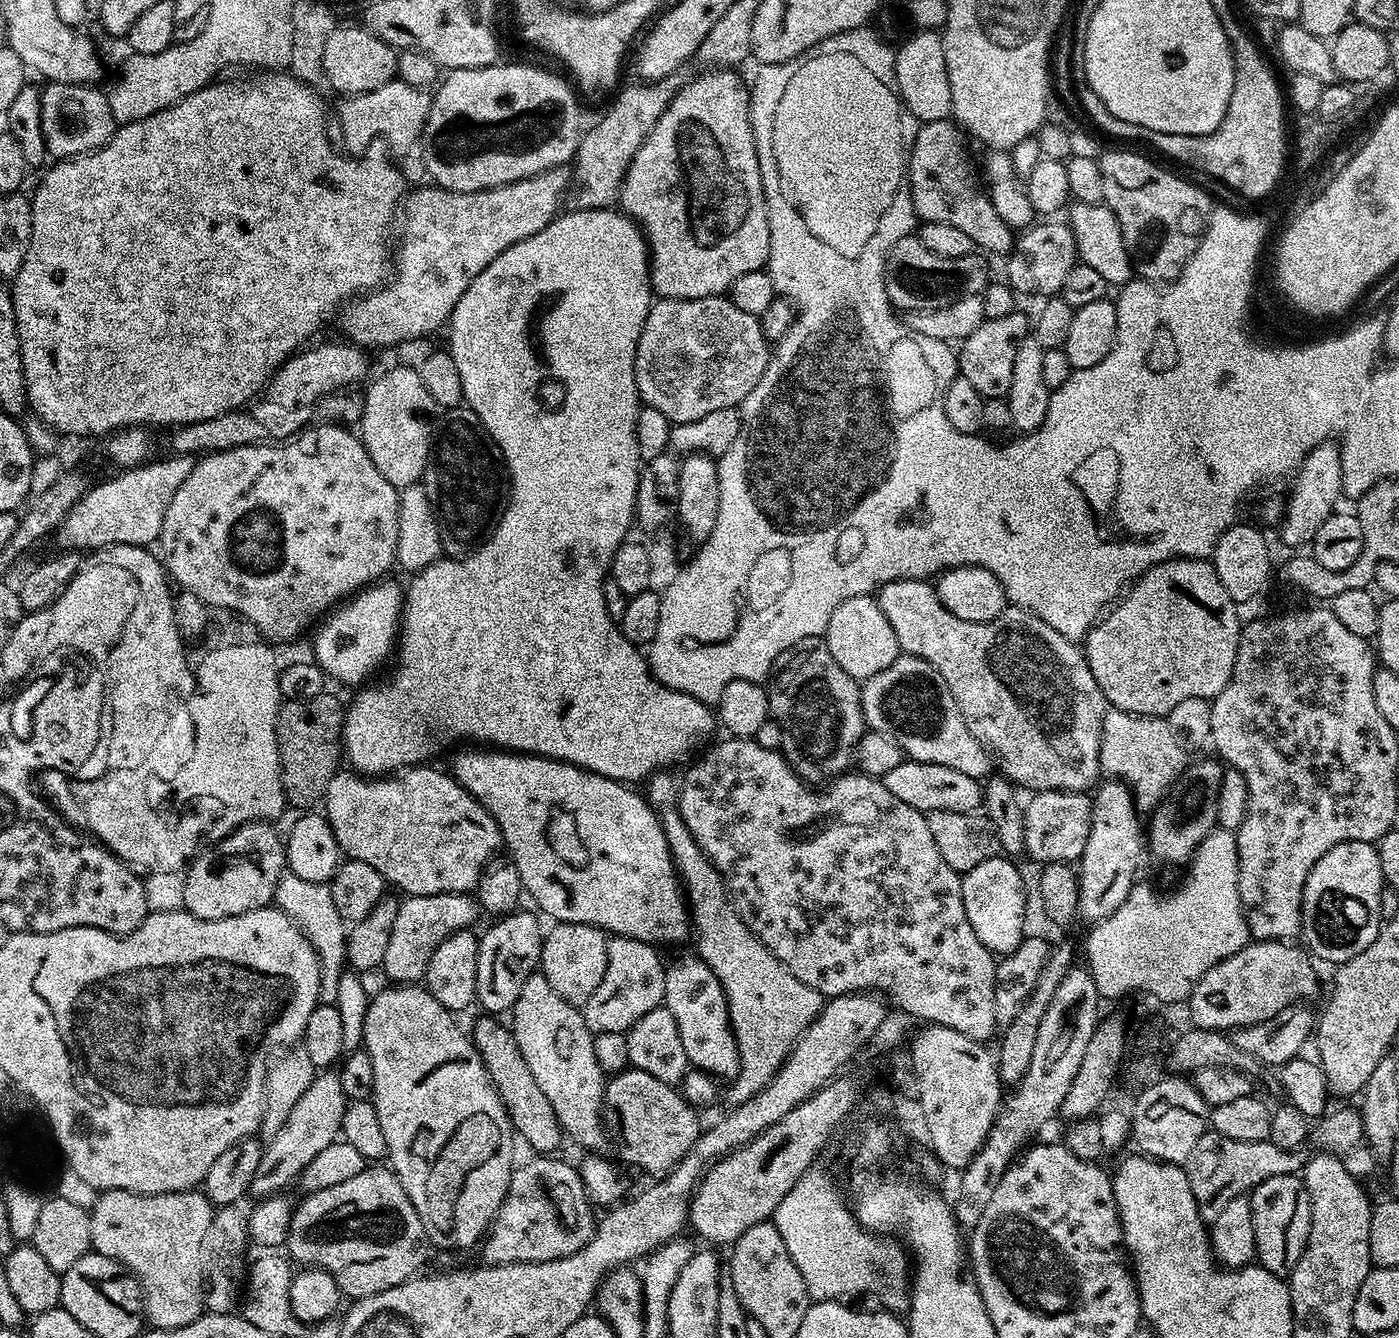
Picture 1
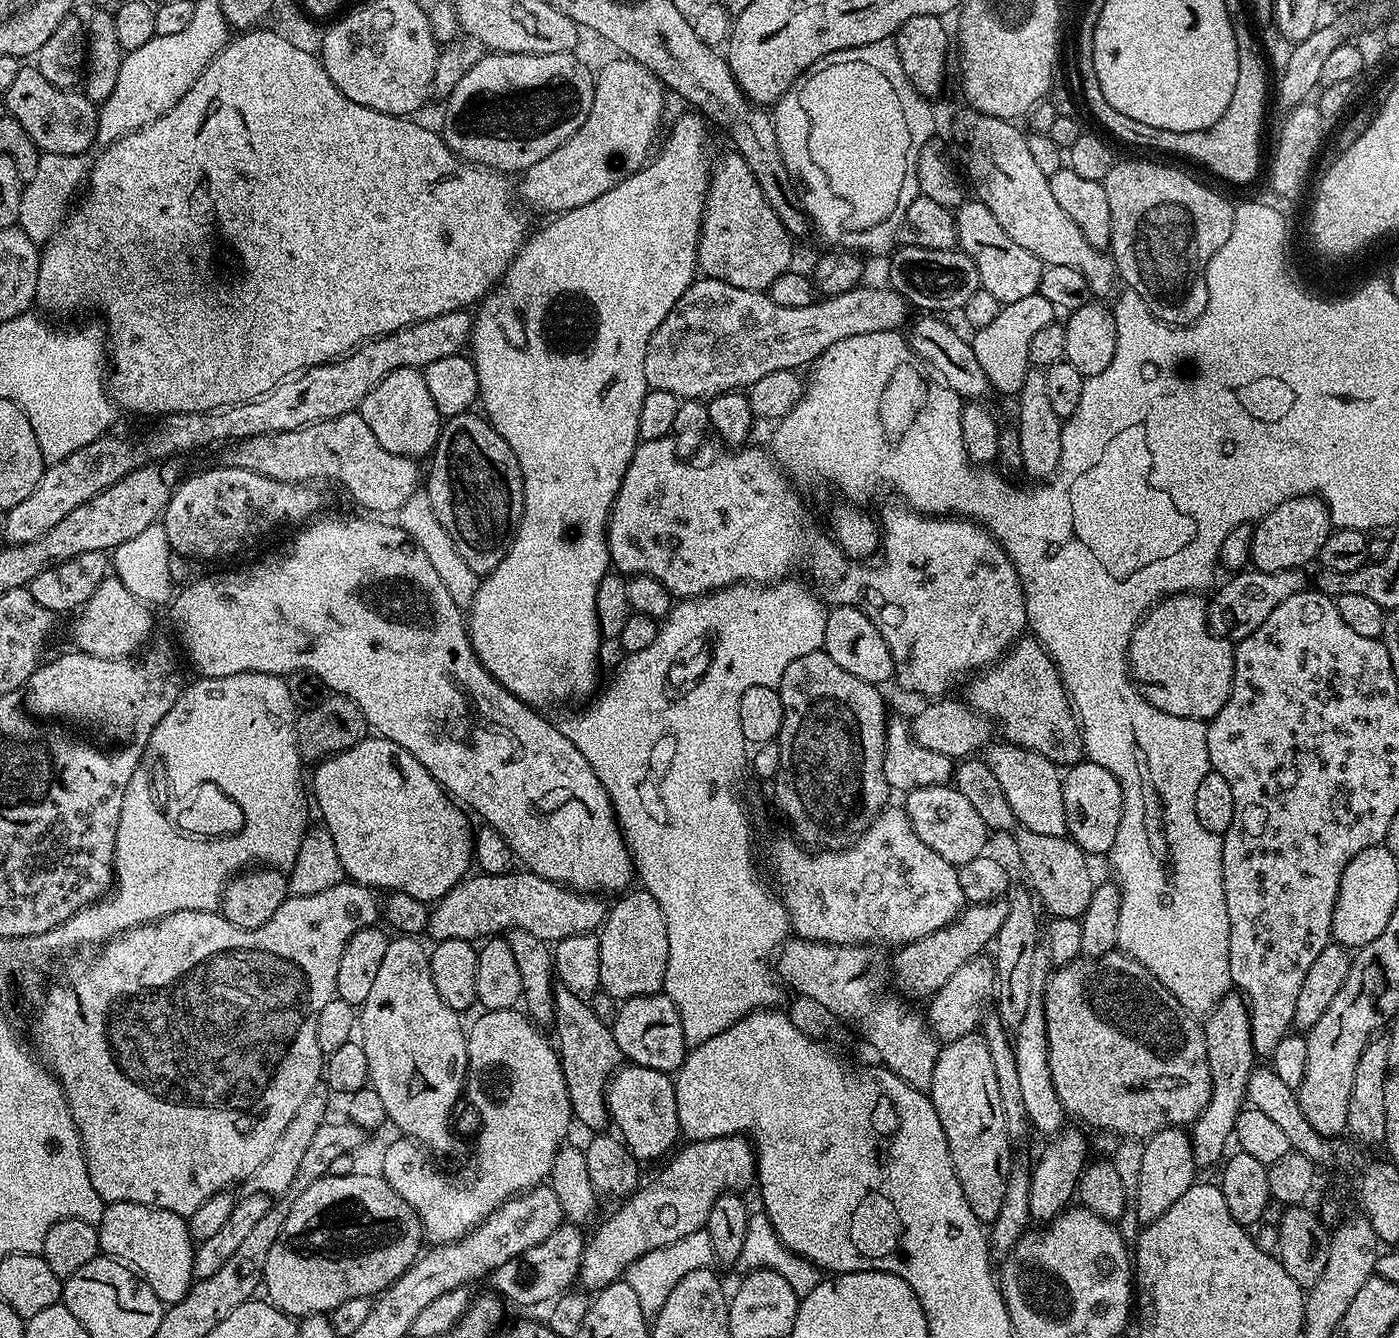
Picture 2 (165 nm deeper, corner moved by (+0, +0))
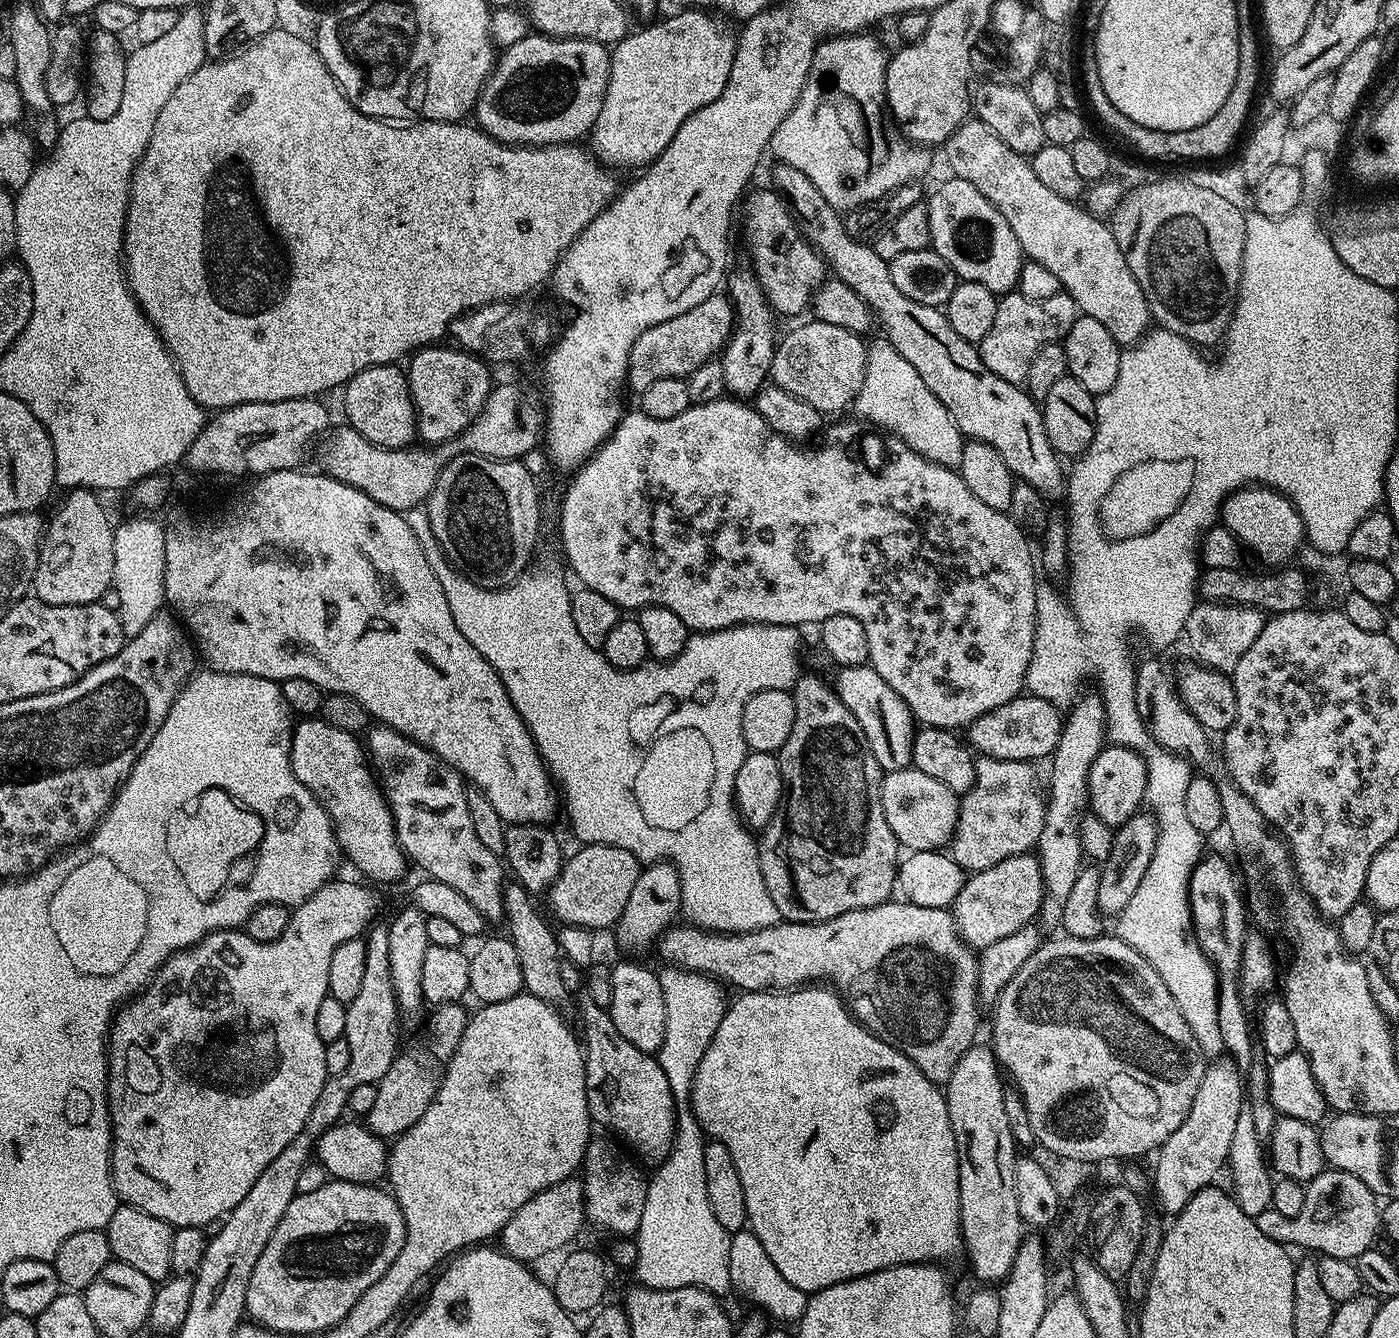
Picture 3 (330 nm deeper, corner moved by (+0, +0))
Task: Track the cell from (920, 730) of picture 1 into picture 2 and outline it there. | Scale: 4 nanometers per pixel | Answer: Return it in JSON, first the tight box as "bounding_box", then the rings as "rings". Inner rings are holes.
{"bounding_box":[986,742,1067,836],"rings":[[[992,742],[986,748],[987,764],[998,778],[1006,800],[1013,811],[1015,823],[1021,829],[1039,834],[1063,836],[1067,833],[1066,812],[1062,802],[1062,772],[1042,754],[1007,742]]]}

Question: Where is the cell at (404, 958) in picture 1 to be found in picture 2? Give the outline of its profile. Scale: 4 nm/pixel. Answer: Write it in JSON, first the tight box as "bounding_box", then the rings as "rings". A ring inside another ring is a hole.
{"bounding_box":[428,870,606,942],"rings":[[[513,870],[497,876],[472,874],[454,885],[429,911],[428,927],[436,942],[476,942],[479,936],[492,938],[514,928],[530,930],[530,934],[538,938],[555,942],[574,934],[595,933],[606,915],[606,904],[600,900],[603,899],[599,895],[577,892],[527,870]]]}

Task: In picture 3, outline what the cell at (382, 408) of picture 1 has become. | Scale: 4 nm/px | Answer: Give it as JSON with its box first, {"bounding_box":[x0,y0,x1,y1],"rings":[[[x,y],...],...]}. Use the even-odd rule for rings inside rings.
{"bounding_box":[343,364,417,449],"rings":[[[396,364],[370,366],[354,374],[354,378],[350,378],[347,384],[343,385],[343,392],[344,412],[348,415],[347,423],[354,430],[358,430],[362,438],[383,448],[403,449],[407,449],[417,439],[416,407],[403,367]]]}

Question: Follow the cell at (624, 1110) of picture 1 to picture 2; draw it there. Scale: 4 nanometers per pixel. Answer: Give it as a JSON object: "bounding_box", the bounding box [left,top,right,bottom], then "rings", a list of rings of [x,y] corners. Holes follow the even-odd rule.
{"bounding_box":[554,986,622,1130],"rings":[[[560,986],[555,989],[554,999],[556,1001],[556,1011],[554,1013],[554,1025],[556,1024],[556,1040],[554,1036],[554,1044],[560,1053],[560,1065],[562,1066],[562,1074],[566,1078],[566,1088],[568,1097],[572,1106],[573,1117],[577,1121],[580,1120],[588,1128],[596,1128],[592,1130],[600,1130],[600,1128],[609,1119],[609,1112],[605,1103],[606,1085],[616,1075],[622,1064],[622,1057],[618,1050],[618,1042],[614,1038],[611,1027],[602,1022],[602,1018],[598,1018],[598,1014],[594,1014],[591,1003],[588,1000],[578,998],[578,994],[570,994],[570,990],[566,990]]]}

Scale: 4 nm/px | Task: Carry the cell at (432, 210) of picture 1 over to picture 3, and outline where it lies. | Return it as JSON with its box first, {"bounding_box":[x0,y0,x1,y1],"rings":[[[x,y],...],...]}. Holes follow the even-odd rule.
{"bounding_box":[590,10,737,170],"rings":[[[708,10],[691,11],[668,16],[665,20],[657,19],[652,22],[657,24],[640,28],[637,32],[636,29],[629,31],[611,49],[612,65],[608,75],[606,98],[590,133],[592,155],[609,169],[640,170],[657,160],[662,150],[670,146],[674,134],[678,134],[678,126],[682,126],[682,122],[686,122],[690,114],[702,110],[702,106],[710,106],[710,102],[714,102],[714,98],[718,98],[718,94],[726,90],[730,66],[734,66],[737,37],[719,20],[719,15]]]}

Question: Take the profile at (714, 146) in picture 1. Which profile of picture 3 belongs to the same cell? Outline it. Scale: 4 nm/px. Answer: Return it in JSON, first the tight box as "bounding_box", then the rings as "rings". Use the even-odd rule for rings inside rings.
{"bounding_box":[742,186,826,317],"rings":[[[768,186],[751,192],[747,193],[742,204],[745,216],[744,240],[748,243],[748,256],[752,259],[750,267],[777,317],[807,313],[812,303],[812,293],[826,279],[824,258],[801,234],[800,227],[788,211],[788,205],[777,192]]]}

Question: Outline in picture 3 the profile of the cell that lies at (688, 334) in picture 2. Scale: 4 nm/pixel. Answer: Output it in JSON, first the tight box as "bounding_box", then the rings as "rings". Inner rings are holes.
{"bounding_box":[627,294,734,394],"rings":[[[714,294],[706,298],[706,302],[694,306],[694,310],[686,310],[686,314],[678,314],[666,322],[658,322],[658,326],[650,326],[650,330],[646,330],[630,350],[627,387],[639,394],[650,386],[650,382],[658,382],[658,378],[691,376],[713,354],[723,349],[733,327],[734,309],[724,294]]]}

